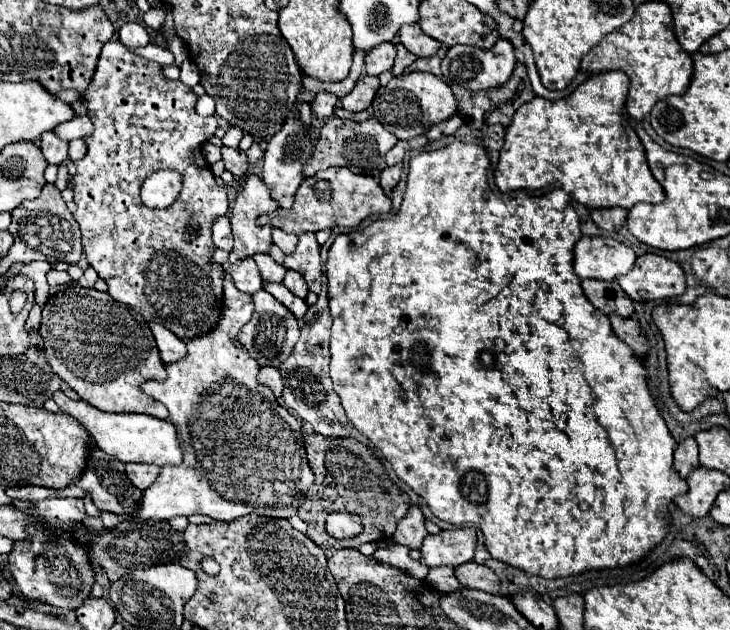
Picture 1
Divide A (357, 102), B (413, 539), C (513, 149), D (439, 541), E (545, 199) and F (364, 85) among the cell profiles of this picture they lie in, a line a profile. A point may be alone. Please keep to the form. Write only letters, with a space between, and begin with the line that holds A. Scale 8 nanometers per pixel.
A F
B
C
D
E

